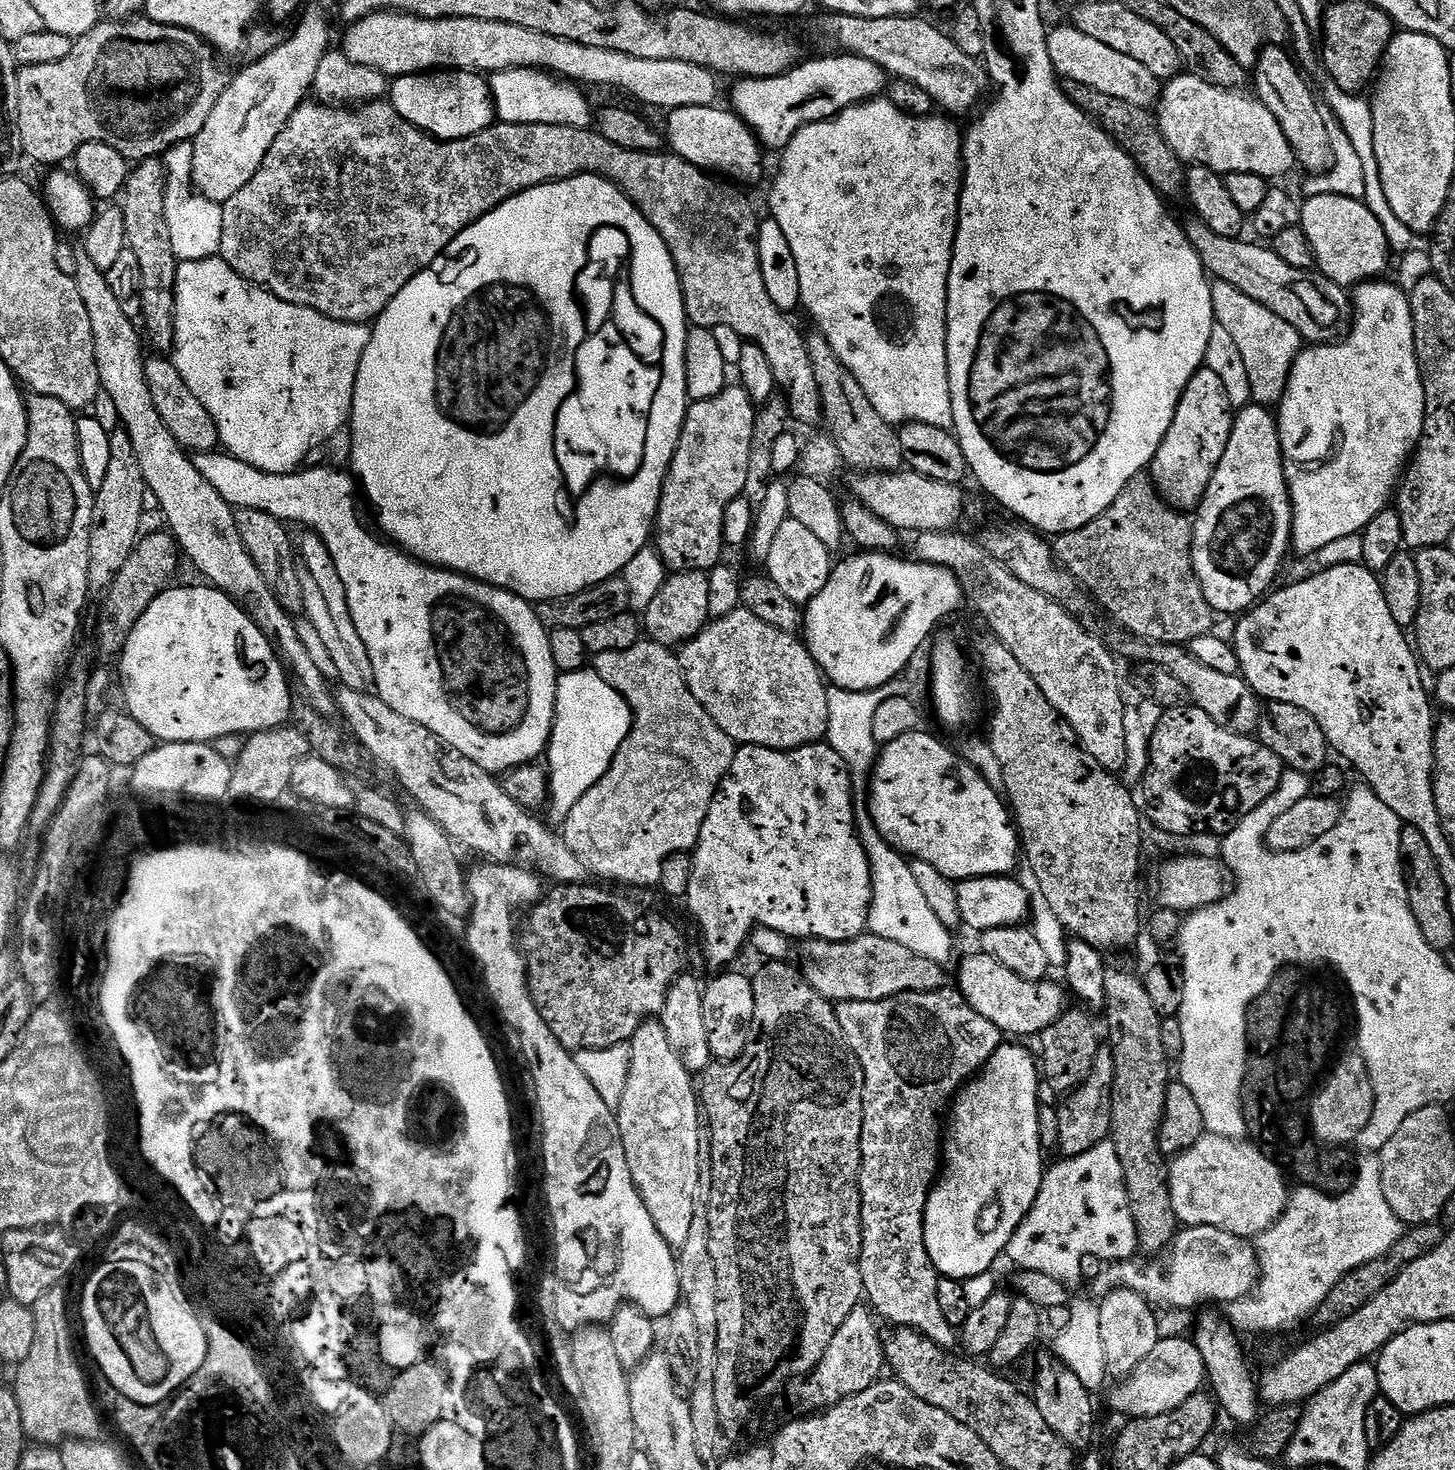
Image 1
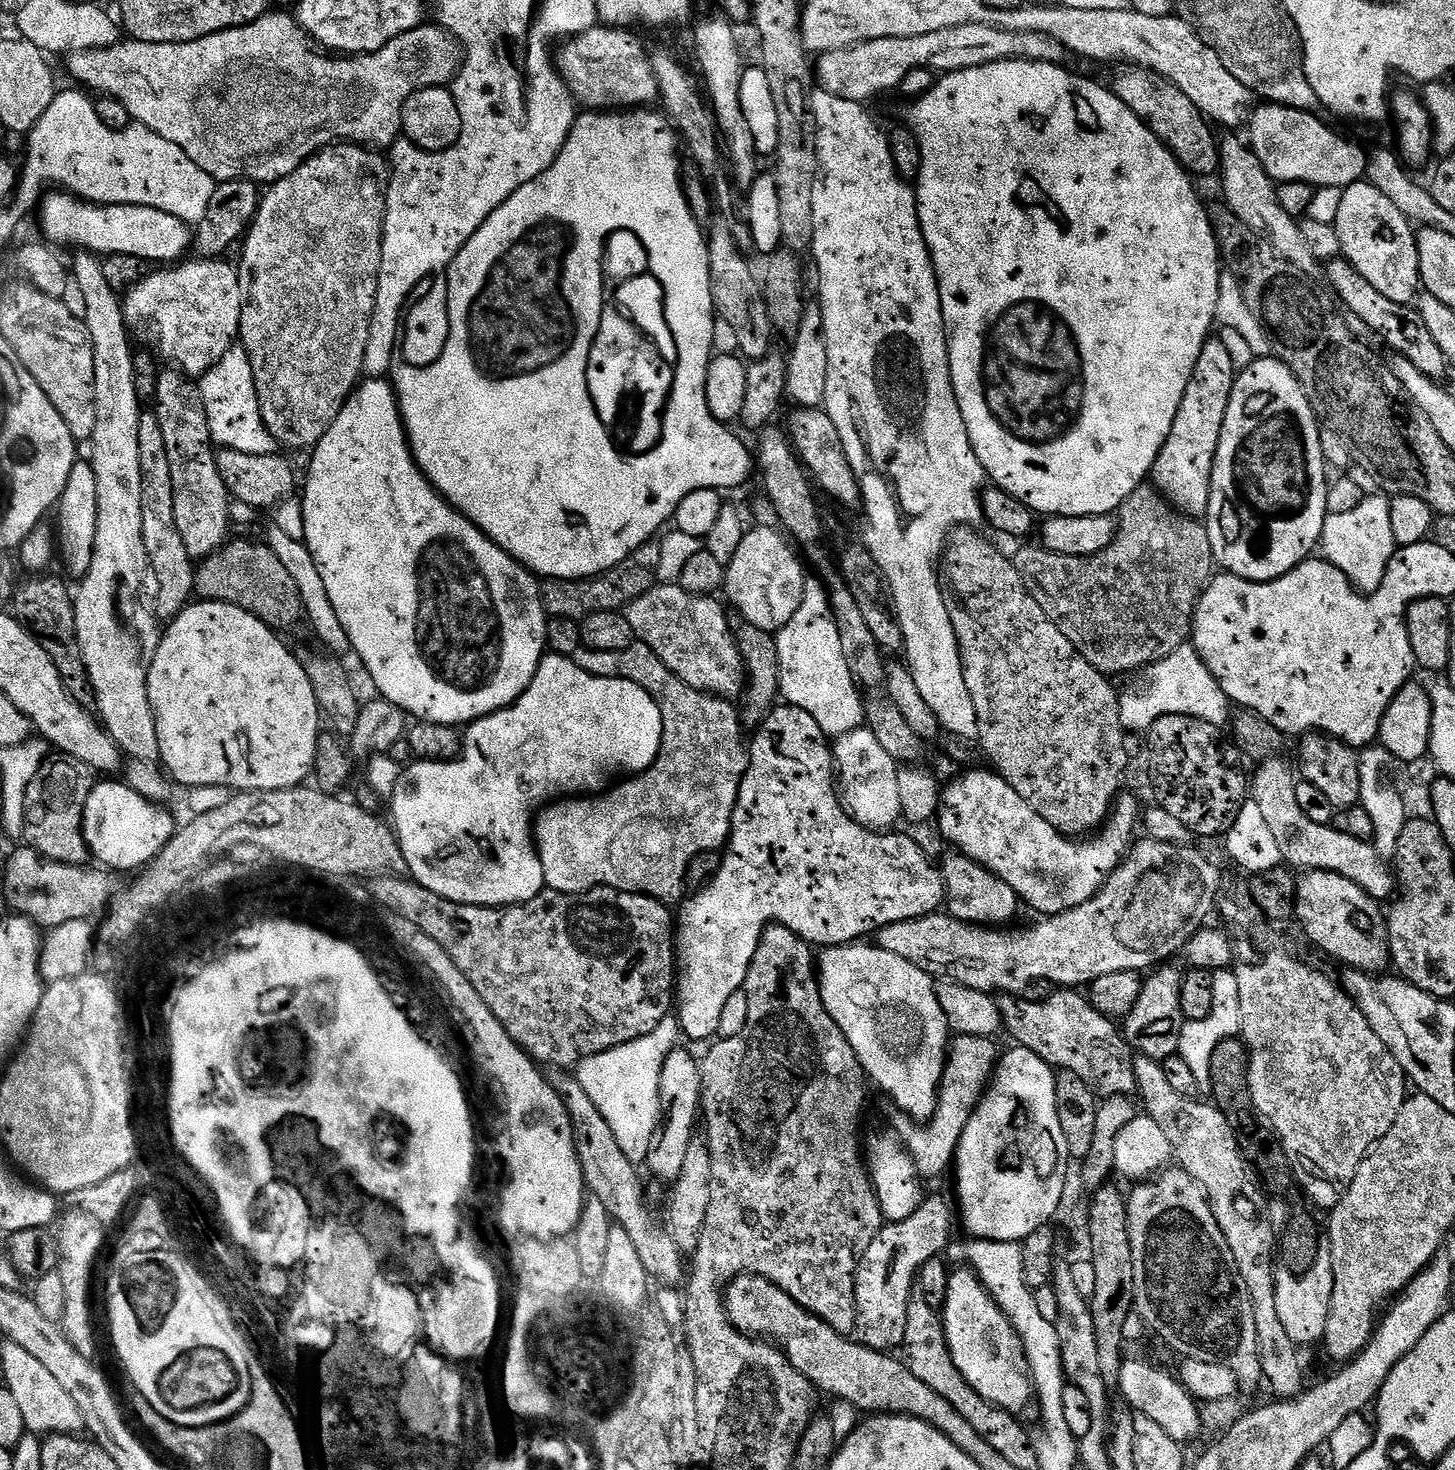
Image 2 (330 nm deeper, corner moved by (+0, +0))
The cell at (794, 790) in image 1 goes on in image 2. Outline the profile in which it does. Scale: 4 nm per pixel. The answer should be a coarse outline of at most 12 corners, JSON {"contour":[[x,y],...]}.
{"contour":[[806,710],[750,740],[718,874],[678,912],[681,1033],[716,1036],[769,924],[813,946],[939,913],[863,828]]}

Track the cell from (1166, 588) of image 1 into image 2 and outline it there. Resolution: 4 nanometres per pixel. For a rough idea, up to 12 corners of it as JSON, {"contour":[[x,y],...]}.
{"contour":[[1148,482],[1106,550],[1014,563],[1090,666],[1189,643],[1207,527]]}

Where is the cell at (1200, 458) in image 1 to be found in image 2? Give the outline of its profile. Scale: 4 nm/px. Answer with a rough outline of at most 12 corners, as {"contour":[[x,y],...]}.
{"contour":[[1209,338],[1152,467],[1183,516],[1207,517],[1238,369]]}

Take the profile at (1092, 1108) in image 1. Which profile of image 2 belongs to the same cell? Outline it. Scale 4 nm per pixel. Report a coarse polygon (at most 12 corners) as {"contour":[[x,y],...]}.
{"contour":[[1160,966],[1123,1017],[1141,1056],[1177,1055],[1185,973]]}

